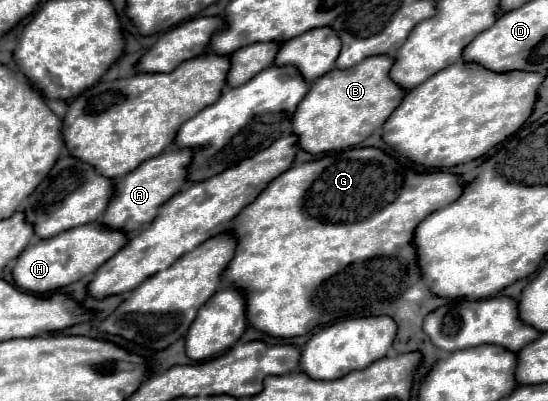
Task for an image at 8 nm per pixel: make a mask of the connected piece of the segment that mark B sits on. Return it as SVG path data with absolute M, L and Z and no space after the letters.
M374 55L350 69L332 69L316 79L292 119L292 133L298 135L300 147L312 155L344 151L378 131L384 119L392 115L392 107L398 107L406 95L402 87L388 79L388 67L392 67L392 57Z

